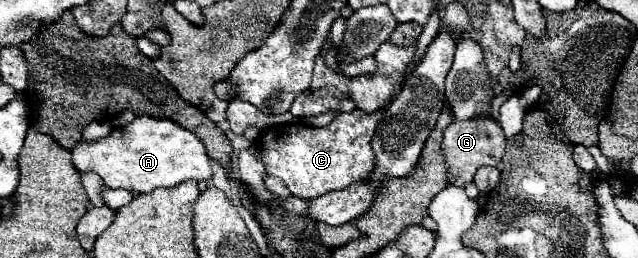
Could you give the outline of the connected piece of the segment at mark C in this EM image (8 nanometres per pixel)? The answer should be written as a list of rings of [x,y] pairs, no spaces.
[[[359,109],[339,113],[327,127],[311,127],[305,123],[289,123],[269,127],[255,143],[269,175],[285,181],[291,195],[311,201],[329,191],[347,189],[351,183],[365,181],[375,165],[371,151],[371,137],[377,123],[383,119],[383,111],[367,115]]]

